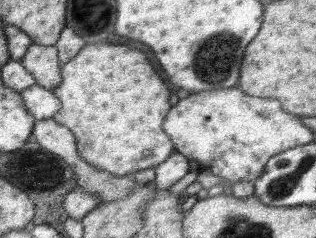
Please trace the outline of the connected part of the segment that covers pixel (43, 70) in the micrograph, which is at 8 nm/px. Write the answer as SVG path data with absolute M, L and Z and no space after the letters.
M32 44L26 50L25 56L21 59L25 68L32 72L37 83L42 87L53 90L62 82L62 63L57 47Z

